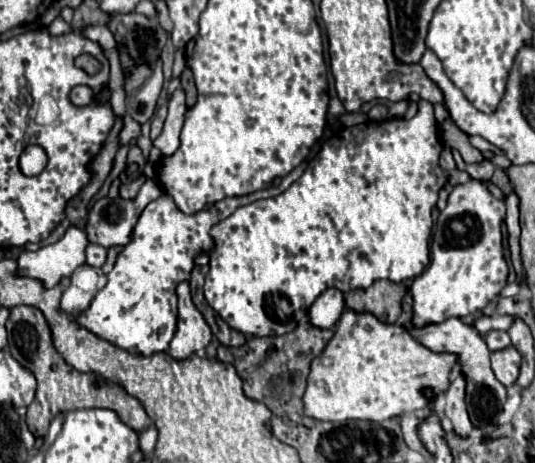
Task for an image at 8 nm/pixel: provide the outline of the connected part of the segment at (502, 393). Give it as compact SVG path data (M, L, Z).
M447 319L445 323L437 323L437 327L425 327L425 331L417 331L411 323L405 325L409 333L427 349L435 353L453 353L457 355L457 361L461 365L461 375L465 377L467 389L465 389L465 403L467 411L471 417L471 423L483 431L491 429L495 425L495 415L501 411L505 399L507 399L507 389L495 379L491 367L489 367L489 349L483 341L483 337L477 333L475 327L465 325L461 319Z

